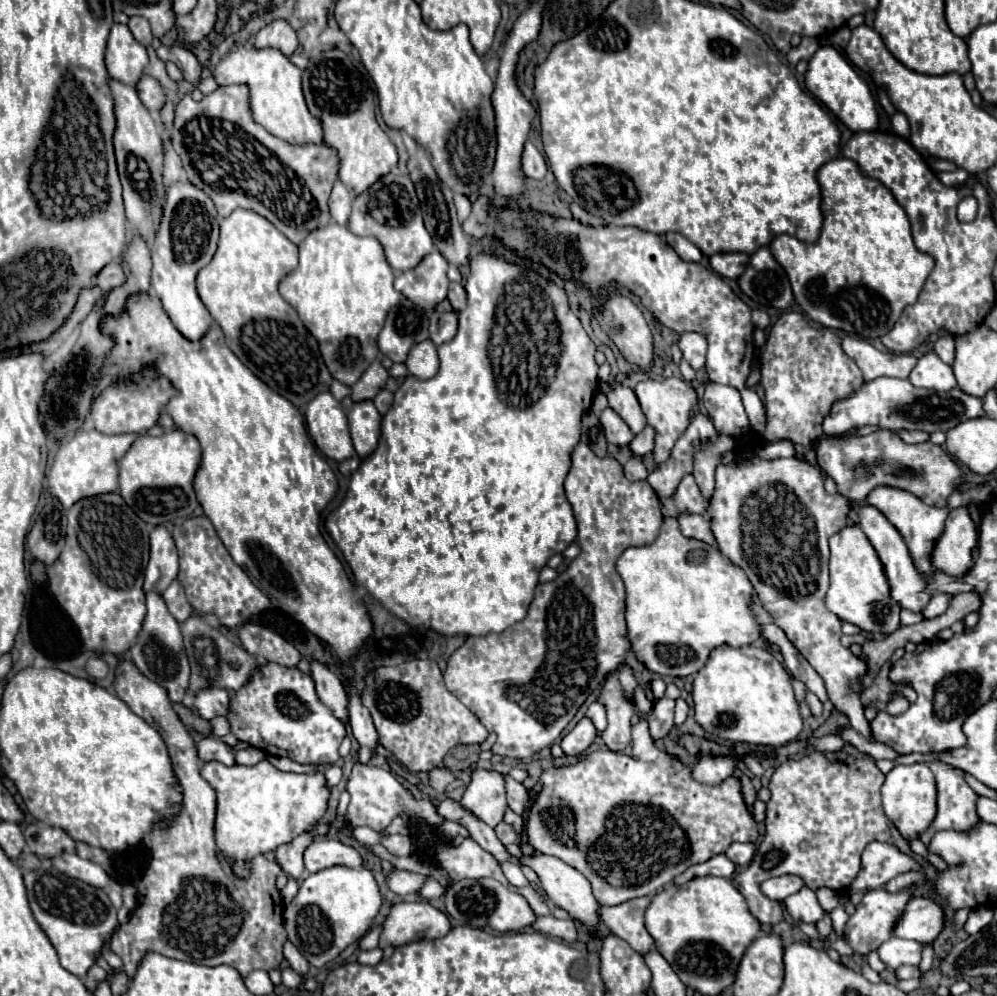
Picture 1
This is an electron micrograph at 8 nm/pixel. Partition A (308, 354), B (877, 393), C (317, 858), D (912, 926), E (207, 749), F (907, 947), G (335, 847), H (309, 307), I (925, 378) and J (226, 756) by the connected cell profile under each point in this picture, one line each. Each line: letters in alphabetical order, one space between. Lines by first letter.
A
B
C G
D
E J
F
H
I

